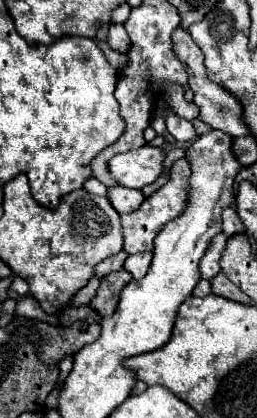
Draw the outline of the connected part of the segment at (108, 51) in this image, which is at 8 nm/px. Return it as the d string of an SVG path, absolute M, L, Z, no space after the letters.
M95 38L95 42L97 46L101 48L107 60L114 68L122 70L126 66L128 60L127 53L122 54L117 52L116 50L109 48L109 45L106 42L100 41L97 38Z

